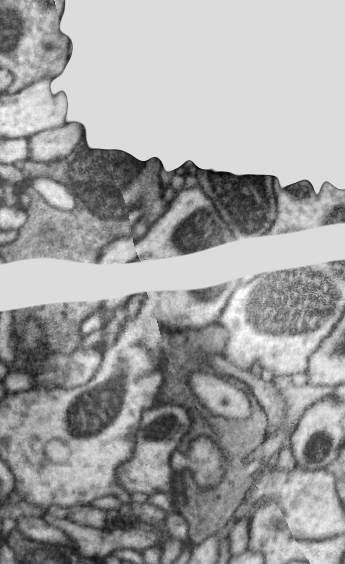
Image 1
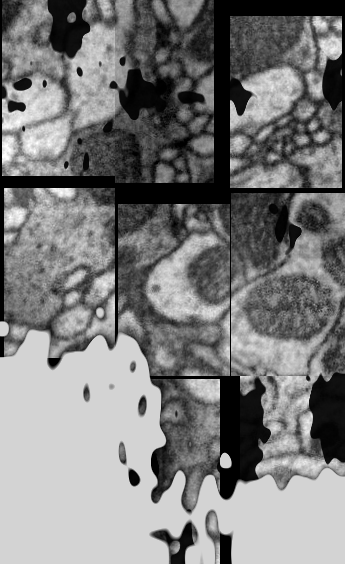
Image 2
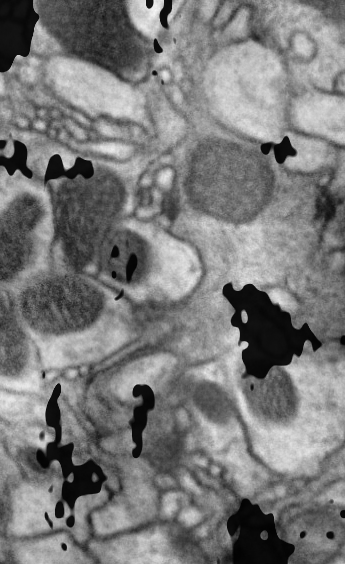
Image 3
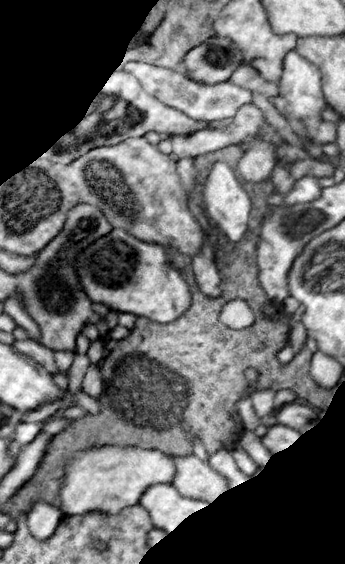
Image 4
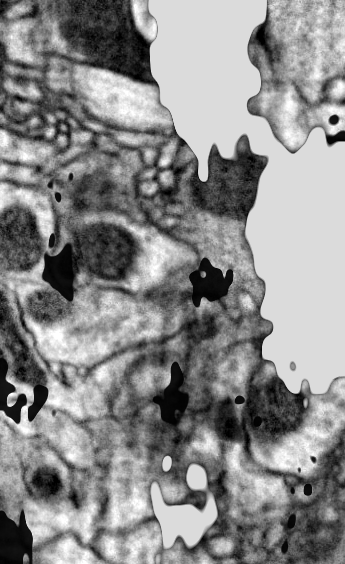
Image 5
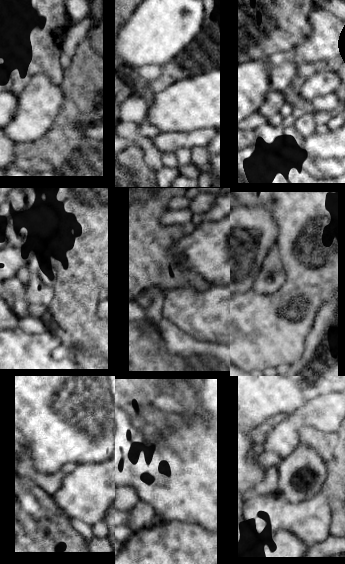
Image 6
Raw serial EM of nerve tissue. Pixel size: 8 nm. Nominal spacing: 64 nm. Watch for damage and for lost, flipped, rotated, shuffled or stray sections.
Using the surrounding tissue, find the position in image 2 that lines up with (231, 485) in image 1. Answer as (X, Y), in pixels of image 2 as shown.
(210, 445)

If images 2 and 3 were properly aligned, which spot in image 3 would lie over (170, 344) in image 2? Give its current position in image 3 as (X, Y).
(176, 329)

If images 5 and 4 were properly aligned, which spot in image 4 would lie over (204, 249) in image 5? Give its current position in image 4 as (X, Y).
(172, 328)

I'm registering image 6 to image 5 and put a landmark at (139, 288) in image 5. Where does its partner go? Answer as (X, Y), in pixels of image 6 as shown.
(218, 283)

